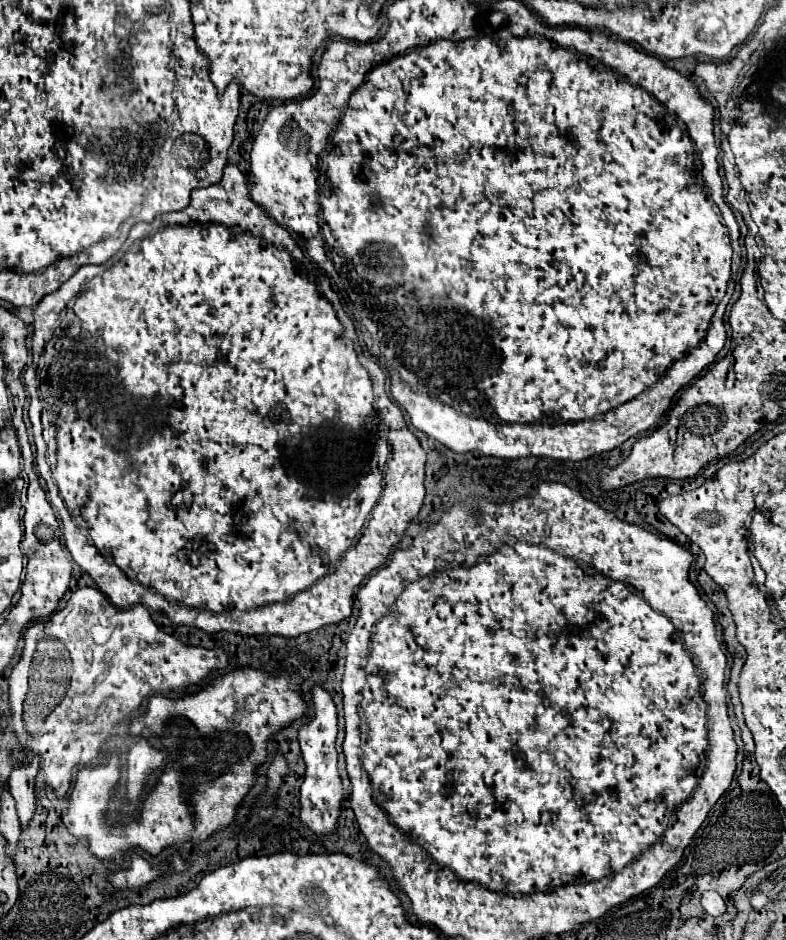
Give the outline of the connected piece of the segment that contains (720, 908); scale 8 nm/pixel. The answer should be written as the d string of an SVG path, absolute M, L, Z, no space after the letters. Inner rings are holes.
M715 891L703 893L701 903L703 903L703 907L705 907L705 911L707 911L709 915L715 915L715 917L717 917L717 915L725 913L725 901L723 901L721 895L717 895Z

